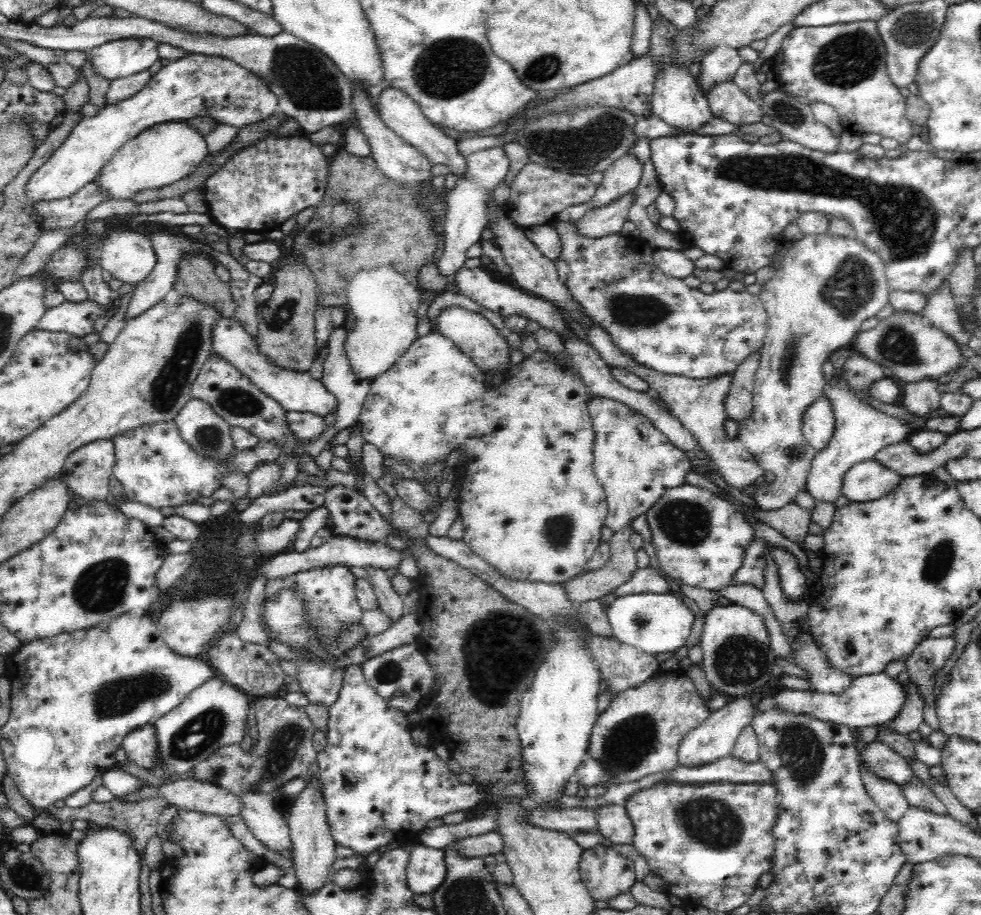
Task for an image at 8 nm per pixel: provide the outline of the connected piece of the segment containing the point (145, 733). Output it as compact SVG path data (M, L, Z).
M146 725L128 732L124 736L121 746L124 747L128 759L138 766L146 768L148 771L159 768L156 735L154 735L153 726Z

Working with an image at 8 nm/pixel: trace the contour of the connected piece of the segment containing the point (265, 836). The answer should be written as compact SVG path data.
M246 792L240 800L242 819L252 835L270 851L290 857L293 844L283 812L277 807L277 797L262 792Z

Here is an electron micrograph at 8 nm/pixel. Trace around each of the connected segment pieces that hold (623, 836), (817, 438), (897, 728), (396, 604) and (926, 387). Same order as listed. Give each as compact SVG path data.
M608 804L590 808L595 812L597 830L612 844L632 845L634 828L624 804Z
M824 395L816 400L804 414L802 430L808 444L817 451L828 446L834 432L834 416L831 402Z
M910 684L910 694L905 697L900 712L894 718L884 723L884 727L900 735L909 736L923 722L922 697L918 695L916 687Z
M366 567L368 580L374 587L375 595L378 597L379 609L390 619L391 623L398 622L404 614L402 611L403 596L398 594L392 583L382 569Z
M922 378L904 386L904 400L899 406L905 407L914 416L922 416L911 424L912 428L922 428L931 417L930 412L940 407L942 392L938 391L938 379Z

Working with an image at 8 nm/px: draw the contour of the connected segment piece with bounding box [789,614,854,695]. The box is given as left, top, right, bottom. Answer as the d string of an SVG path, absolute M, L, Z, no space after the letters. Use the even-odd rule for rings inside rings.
M807 614L798 616L796 623L800 623L800 628L794 638L789 640L790 653L792 662L805 671L804 678L810 682L810 690L833 695L844 692L854 678L827 664L827 654L824 654L822 646L813 639Z

